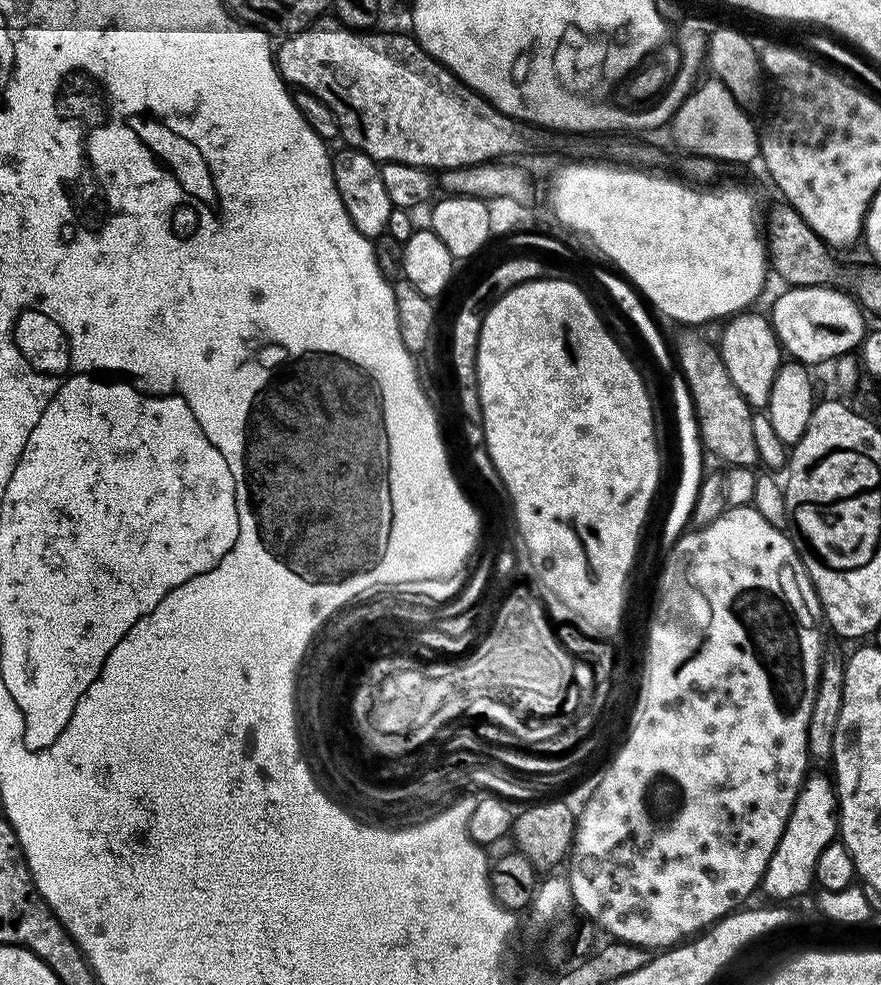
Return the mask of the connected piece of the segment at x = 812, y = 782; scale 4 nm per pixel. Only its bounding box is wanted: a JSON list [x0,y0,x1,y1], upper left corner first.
[762,775,838,902]

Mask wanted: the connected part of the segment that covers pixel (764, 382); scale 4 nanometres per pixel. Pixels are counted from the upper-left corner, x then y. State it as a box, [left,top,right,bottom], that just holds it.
[718,310,782,410]

